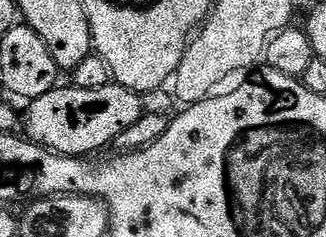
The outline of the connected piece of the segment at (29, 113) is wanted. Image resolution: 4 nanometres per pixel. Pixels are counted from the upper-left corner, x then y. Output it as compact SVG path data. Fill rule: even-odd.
M110 82L98 90L67 87L52 88L42 98L31 101L22 112L22 128L27 139L58 156L91 157L96 154L92 152L102 151L107 144L115 145L116 139L145 114L141 93L131 92L118 83Z

